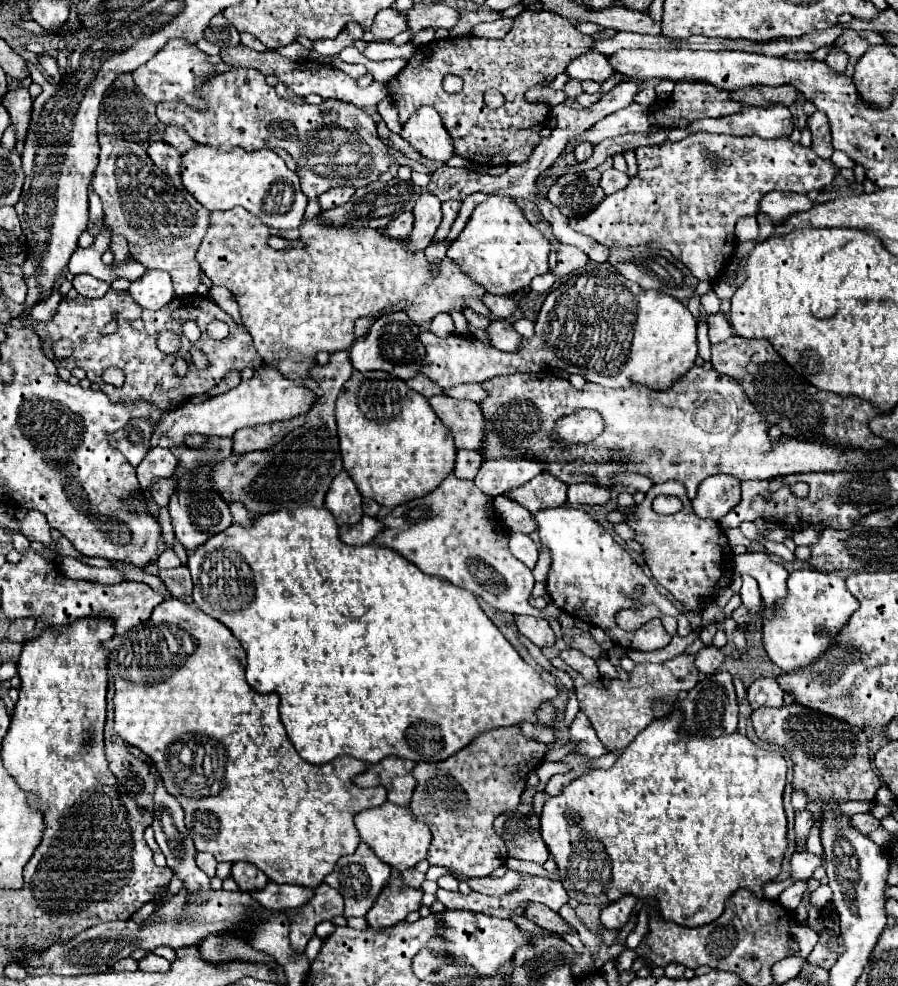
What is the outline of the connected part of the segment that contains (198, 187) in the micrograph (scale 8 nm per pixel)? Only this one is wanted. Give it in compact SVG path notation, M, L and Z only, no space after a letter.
M196 146L182 156L182 184L208 210L230 210L242 206L256 214L270 228L296 228L308 204L300 190L298 174L288 170L284 160L272 150L246 152L232 148L228 152L214 146Z

